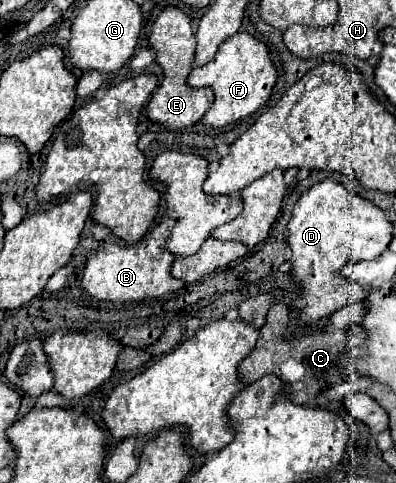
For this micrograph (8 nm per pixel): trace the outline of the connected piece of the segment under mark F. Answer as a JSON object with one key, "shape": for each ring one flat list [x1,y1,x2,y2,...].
{"shape":[[237,32,235,36,227,38,219,46,211,62,193,68,189,74,191,86,211,86,215,92,215,102,201,120,205,126,213,128,237,122,259,110,269,100,275,82,277,82,277,68,271,62,269,46,261,38,249,32]]}

